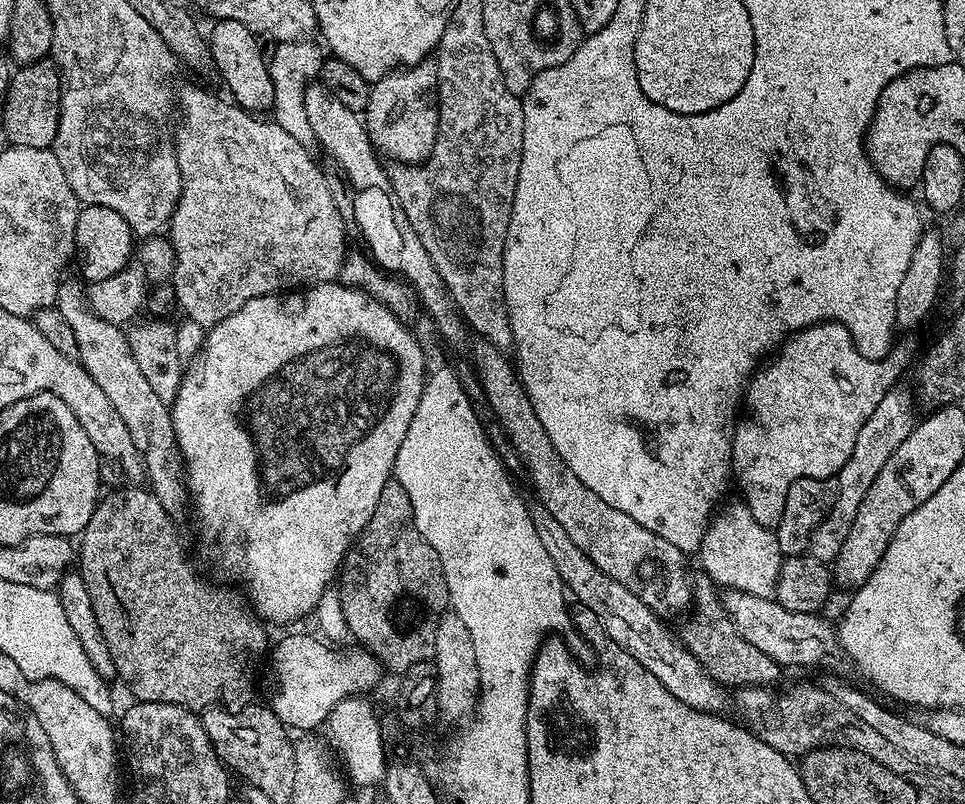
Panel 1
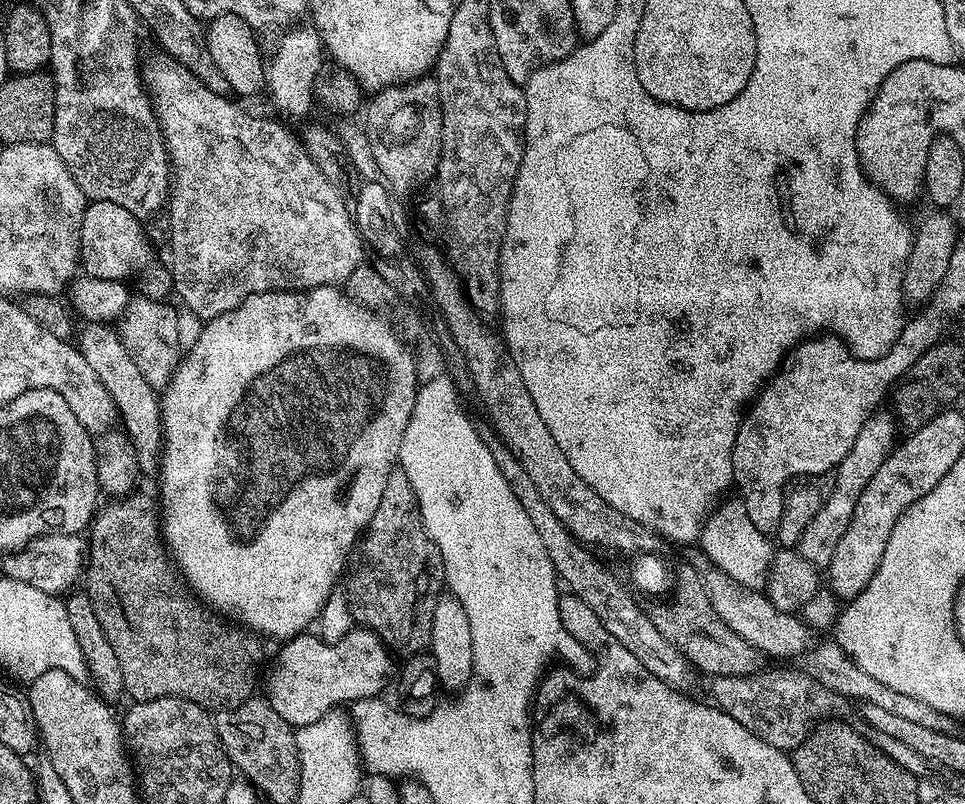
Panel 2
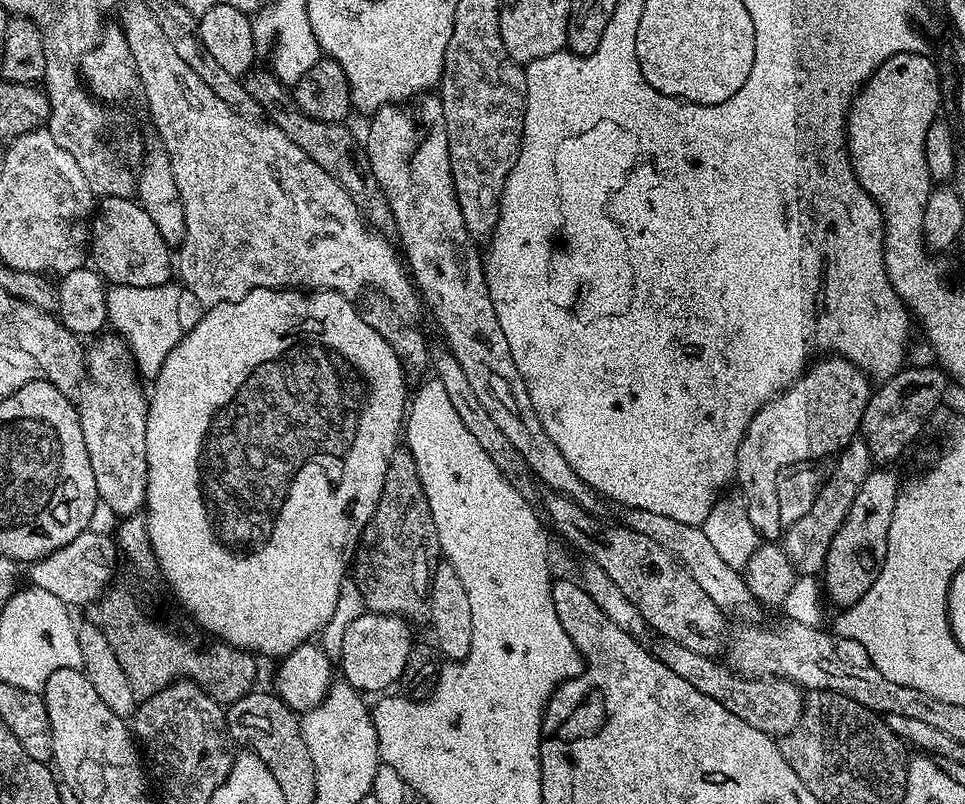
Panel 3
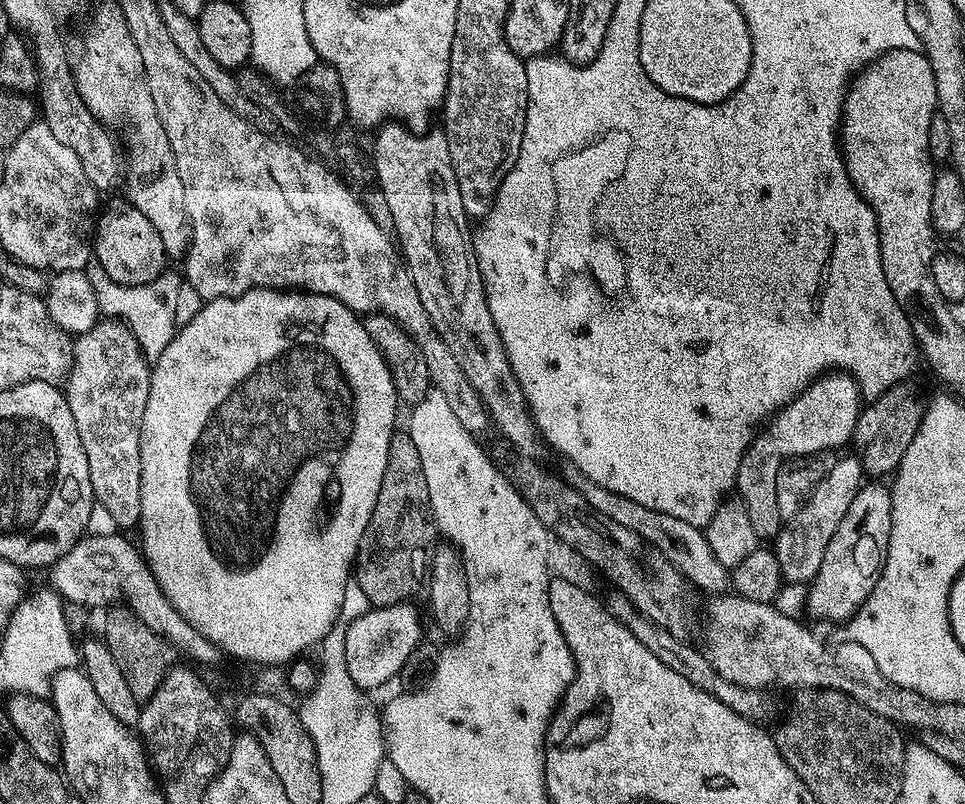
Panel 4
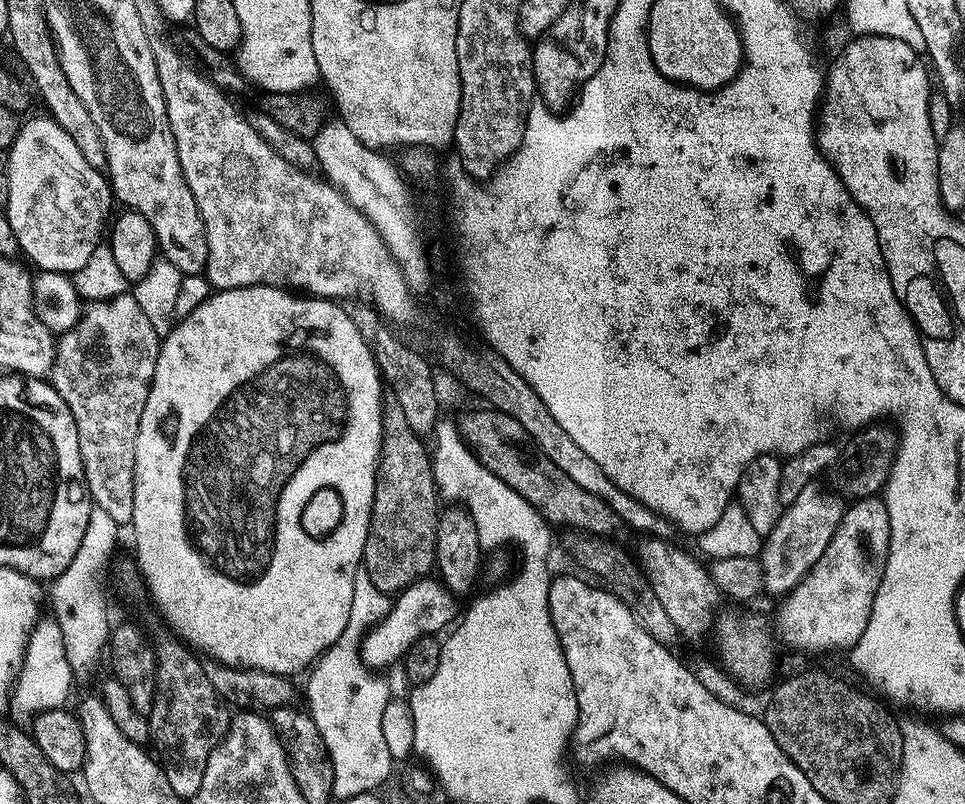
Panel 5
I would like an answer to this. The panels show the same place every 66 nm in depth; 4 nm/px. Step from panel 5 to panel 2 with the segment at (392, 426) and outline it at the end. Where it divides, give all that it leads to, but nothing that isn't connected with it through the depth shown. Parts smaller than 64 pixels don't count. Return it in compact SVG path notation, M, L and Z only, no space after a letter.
M399 466L386 478L382 502L362 533L358 556L359 552L360 561L351 565L346 582L353 621L379 633L391 649L401 648L404 654L427 649L432 643L434 606L446 584L444 563L436 542L424 528L414 486Z

